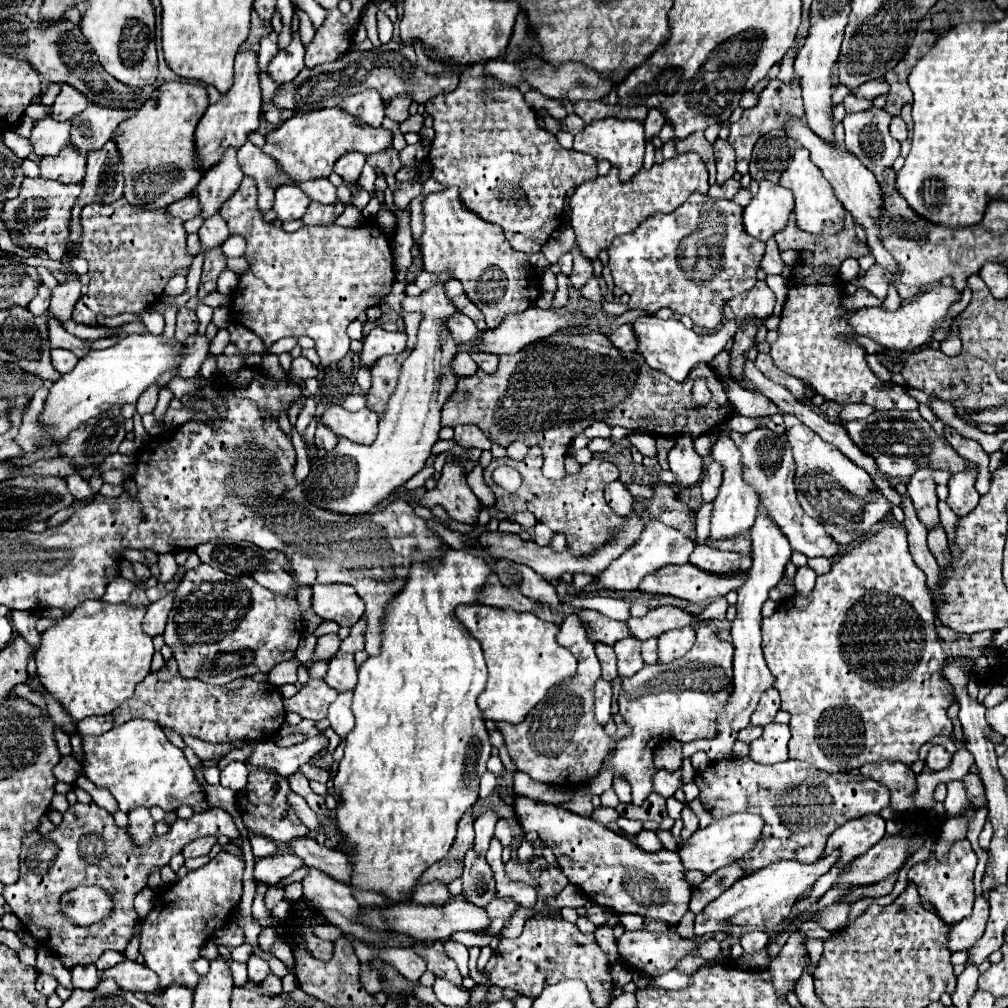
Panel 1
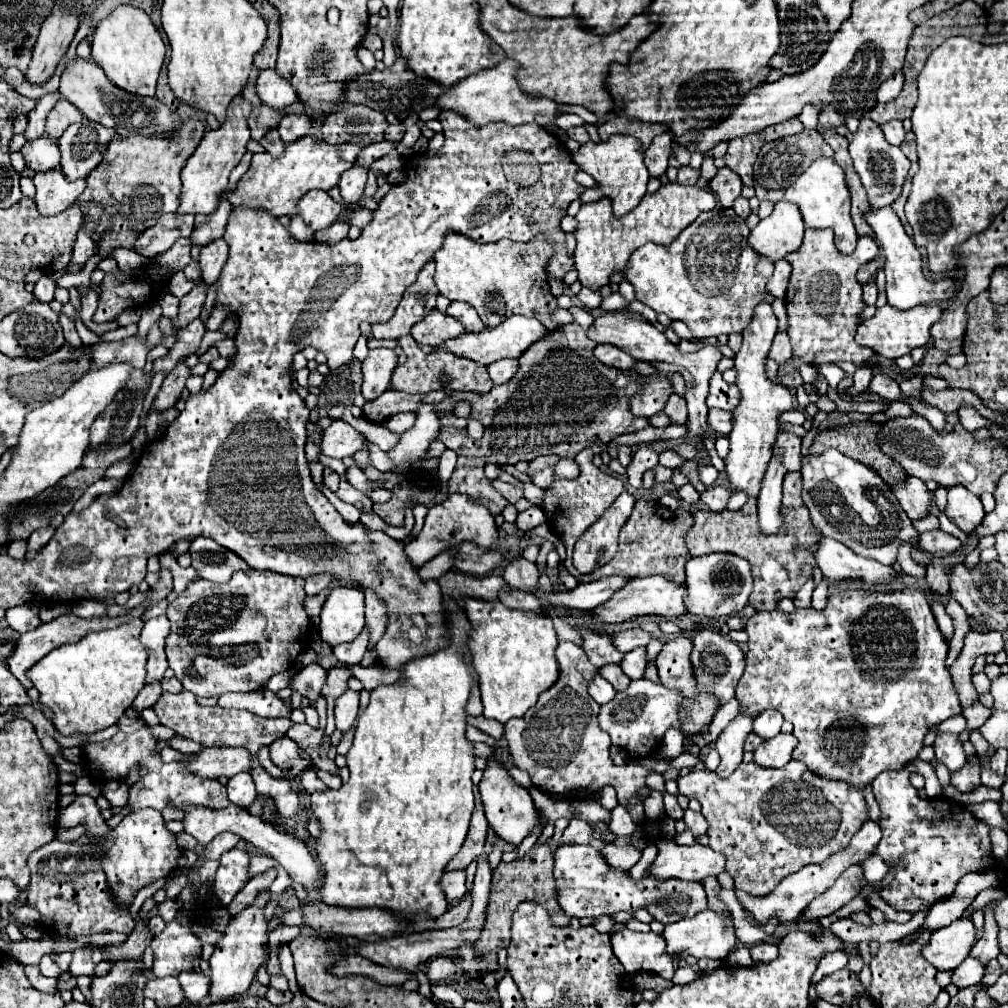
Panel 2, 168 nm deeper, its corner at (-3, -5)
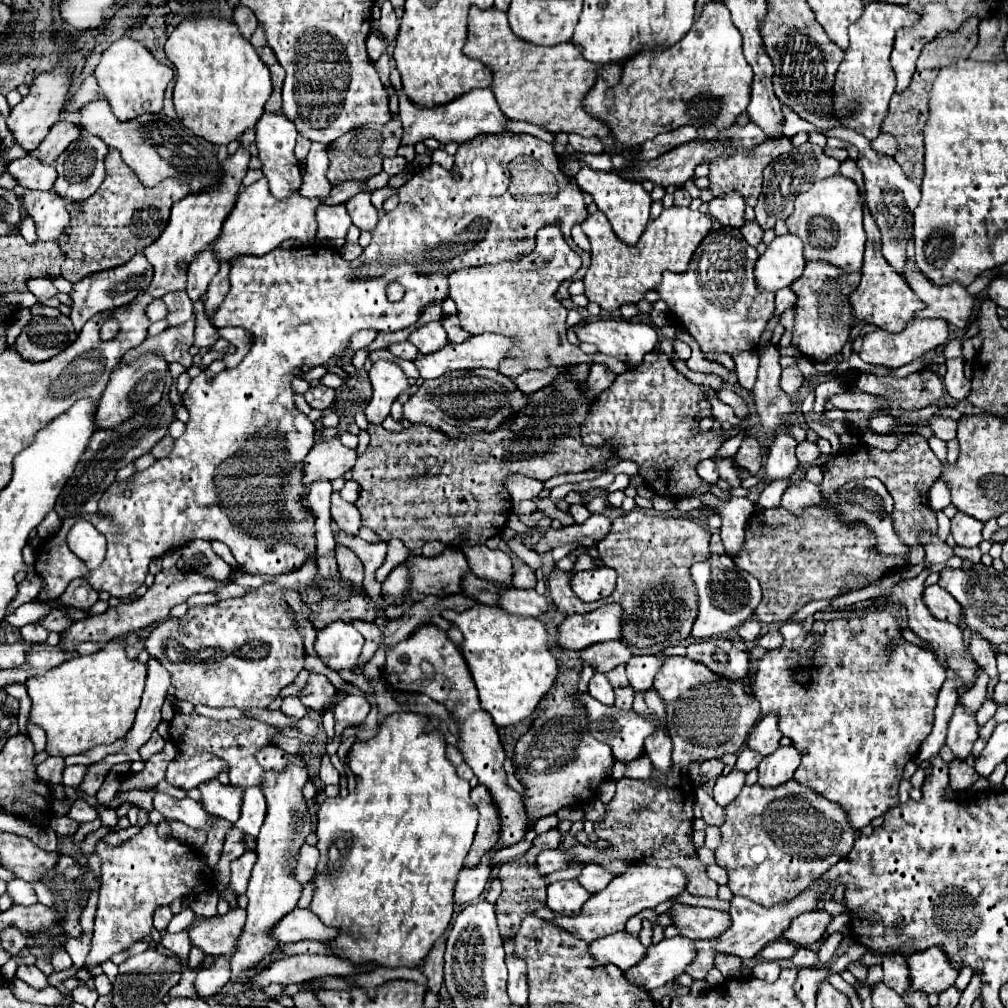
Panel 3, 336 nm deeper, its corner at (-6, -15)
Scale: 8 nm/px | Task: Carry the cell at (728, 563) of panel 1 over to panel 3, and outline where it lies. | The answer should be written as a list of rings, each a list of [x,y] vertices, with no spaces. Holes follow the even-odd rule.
[[[711,555],[707,561],[693,565],[691,575],[699,593],[699,615],[691,633],[695,639],[709,639],[721,635],[753,617],[755,607],[761,601],[759,581],[753,575],[741,571],[729,555]]]

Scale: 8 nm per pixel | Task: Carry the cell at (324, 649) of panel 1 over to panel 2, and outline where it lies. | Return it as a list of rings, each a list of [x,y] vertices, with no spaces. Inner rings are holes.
[[[312,661],[310,665],[302,667],[302,669],[296,673],[294,683],[292,683],[292,689],[298,691],[300,695],[308,697],[308,699],[316,699],[316,697],[320,695],[320,689],[322,689],[324,681],[326,681],[326,673],[328,673],[328,671],[326,671],[320,663]]]

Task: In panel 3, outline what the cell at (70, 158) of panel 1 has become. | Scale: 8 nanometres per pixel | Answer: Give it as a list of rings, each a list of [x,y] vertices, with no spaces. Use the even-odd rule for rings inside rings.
[[[25,191],[21,203],[37,227],[39,241],[55,241],[69,223],[67,203],[53,191]]]

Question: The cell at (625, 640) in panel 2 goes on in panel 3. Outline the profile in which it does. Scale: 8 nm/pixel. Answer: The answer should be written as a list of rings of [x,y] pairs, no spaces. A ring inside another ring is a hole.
[[[605,641],[589,645],[587,649],[579,651],[579,659],[583,663],[589,663],[597,673],[611,671],[617,665],[623,665],[631,659],[631,649],[625,647],[623,641]]]

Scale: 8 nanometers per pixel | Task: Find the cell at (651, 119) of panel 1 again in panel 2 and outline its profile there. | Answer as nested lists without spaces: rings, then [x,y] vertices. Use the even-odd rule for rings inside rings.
[[[662,133],[654,137],[650,147],[644,151],[644,163],[654,177],[660,177],[668,169],[668,157],[672,153],[672,133]]]

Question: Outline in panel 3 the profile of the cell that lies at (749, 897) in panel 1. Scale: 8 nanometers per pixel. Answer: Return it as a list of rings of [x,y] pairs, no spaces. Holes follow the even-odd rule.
[[[673,937],[663,939],[657,945],[651,945],[645,953],[645,959],[633,967],[633,971],[625,971],[625,979],[637,987],[645,987],[647,991],[655,987],[663,987],[667,981],[685,973],[685,967],[695,957],[695,945],[691,939]]]

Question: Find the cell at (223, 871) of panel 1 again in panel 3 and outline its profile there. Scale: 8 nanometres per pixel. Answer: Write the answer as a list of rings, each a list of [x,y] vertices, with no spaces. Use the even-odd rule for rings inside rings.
[[[249,847],[239,859],[231,863],[231,887],[235,889],[237,895],[245,895],[255,861],[257,861],[257,851],[255,847]]]

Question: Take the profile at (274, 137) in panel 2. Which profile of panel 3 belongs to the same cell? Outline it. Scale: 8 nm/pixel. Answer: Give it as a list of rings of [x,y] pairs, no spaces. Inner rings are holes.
[[[263,113],[263,117],[255,125],[255,145],[259,149],[259,159],[263,163],[261,171],[269,181],[269,191],[277,199],[287,199],[287,195],[297,193],[301,187],[301,163],[293,155],[295,141],[297,141],[297,129],[293,121],[289,121],[285,115],[275,115],[275,113]]]

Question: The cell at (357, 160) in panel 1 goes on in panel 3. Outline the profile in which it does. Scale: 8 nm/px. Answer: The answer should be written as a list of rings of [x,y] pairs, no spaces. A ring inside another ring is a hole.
[[[357,193],[355,197],[351,197],[345,203],[345,207],[347,207],[355,227],[359,227],[361,231],[373,231],[379,217],[377,217],[377,209],[371,205],[367,193]]]

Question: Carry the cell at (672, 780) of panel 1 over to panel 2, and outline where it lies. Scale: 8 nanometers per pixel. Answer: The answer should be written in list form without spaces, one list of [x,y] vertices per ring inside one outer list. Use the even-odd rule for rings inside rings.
[[[790,761],[782,769],[764,769],[756,763],[740,763],[738,769],[722,779],[712,771],[692,769],[686,777],[678,777],[680,795],[694,797],[702,805],[702,815],[708,821],[710,847],[726,855],[726,871],[736,883],[736,889],[742,889],[750,895],[772,893],[778,883],[796,873],[798,869],[810,863],[822,863],[830,855],[844,849],[854,831],[868,821],[868,805],[864,793],[858,787],[846,781],[834,781],[820,777],[806,769],[800,761]]]

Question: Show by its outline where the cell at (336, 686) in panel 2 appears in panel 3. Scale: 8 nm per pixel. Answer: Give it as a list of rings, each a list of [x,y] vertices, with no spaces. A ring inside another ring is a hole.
[[[309,673],[309,679],[299,693],[301,693],[301,703],[305,703],[305,707],[321,711],[325,703],[335,695],[335,687],[329,683],[325,675]]]

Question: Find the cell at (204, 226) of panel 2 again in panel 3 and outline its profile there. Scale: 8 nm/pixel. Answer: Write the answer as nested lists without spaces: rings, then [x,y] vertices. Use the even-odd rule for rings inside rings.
[[[205,249],[203,253],[197,255],[197,259],[189,267],[187,289],[185,289],[191,301],[199,301],[205,295],[205,291],[217,271],[219,271],[219,263],[211,249]]]

